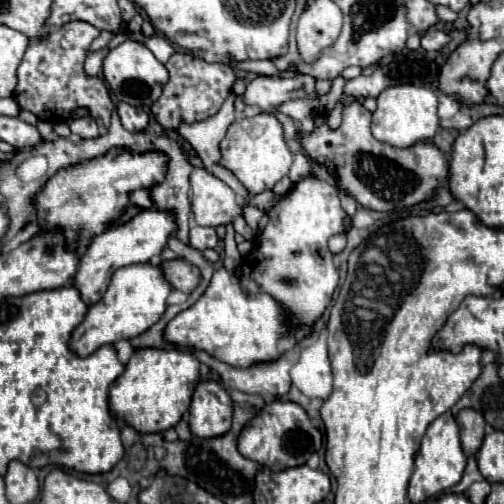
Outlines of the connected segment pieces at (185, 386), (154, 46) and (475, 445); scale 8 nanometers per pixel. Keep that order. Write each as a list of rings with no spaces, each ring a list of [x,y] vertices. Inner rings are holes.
[[[137,349],[123,375],[109,389],[111,411],[143,433],[163,433],[179,423],[191,405],[191,393],[199,383],[199,359],[181,349]]]
[[[155,35],[155,37],[147,39],[147,47],[151,49],[151,53],[153,53],[161,63],[167,63],[167,59],[175,53],[173,45],[171,45],[165,37],[161,37],[161,35]]]
[[[461,409],[457,413],[457,423],[461,429],[461,443],[465,455],[475,455],[485,437],[485,419],[475,409]]]

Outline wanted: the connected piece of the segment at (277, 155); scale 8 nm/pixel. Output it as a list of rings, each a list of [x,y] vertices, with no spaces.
[[[259,113],[255,117],[245,117],[231,123],[221,143],[221,155],[221,163],[235,173],[235,177],[247,187],[247,191],[251,191],[251,195],[273,189],[273,185],[287,175],[293,163],[293,153],[283,137],[283,125],[273,113]]]

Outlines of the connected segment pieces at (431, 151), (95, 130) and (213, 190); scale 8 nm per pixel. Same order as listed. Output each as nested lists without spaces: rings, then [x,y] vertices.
[[[353,101],[351,109],[345,109],[343,123],[337,131],[323,125],[313,129],[311,135],[299,137],[299,143],[311,159],[333,173],[341,189],[351,193],[367,209],[395,211],[433,199],[449,183],[449,161],[443,151],[431,143],[415,143],[407,149],[385,145],[373,137],[369,119],[371,113],[359,101]]]
[[[83,117],[83,119],[71,119],[69,127],[73,133],[81,135],[83,139],[93,139],[99,135],[99,125],[95,123],[93,117]]]
[[[201,167],[191,171],[191,189],[191,209],[197,225],[227,225],[243,213],[235,193],[223,181],[215,179]]]

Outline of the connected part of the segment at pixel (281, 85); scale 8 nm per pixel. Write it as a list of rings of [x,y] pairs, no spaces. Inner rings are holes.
[[[259,75],[249,81],[243,99],[247,105],[269,109],[279,107],[285,101],[307,97],[313,91],[315,91],[315,79],[311,75],[295,75],[295,77]]]

